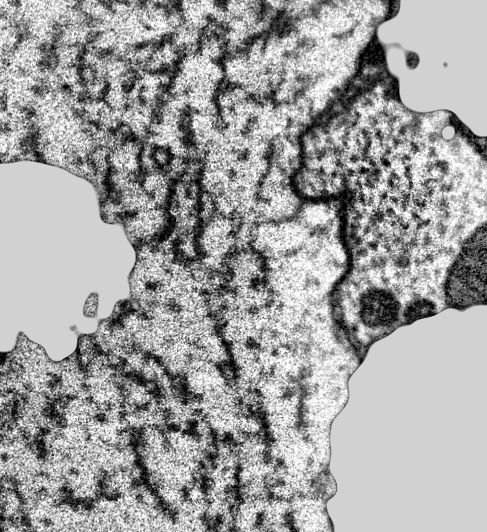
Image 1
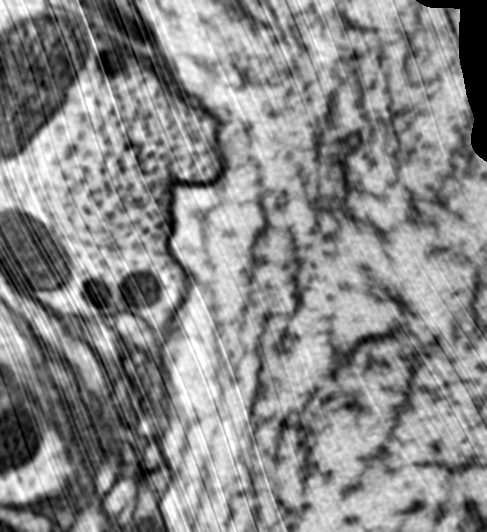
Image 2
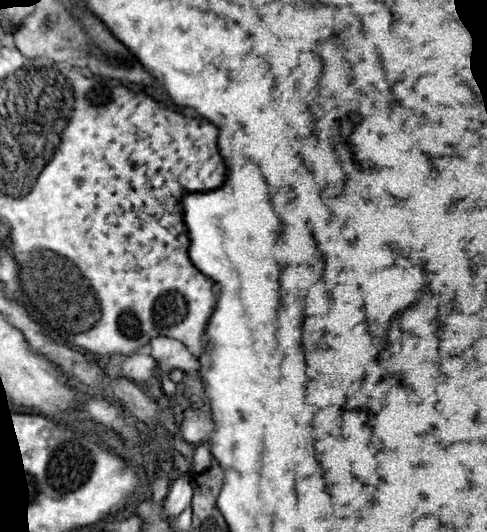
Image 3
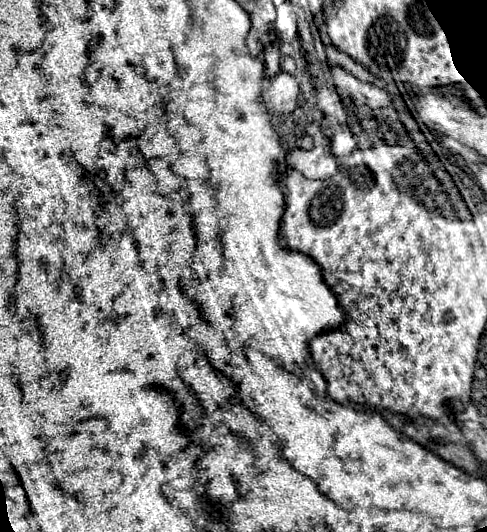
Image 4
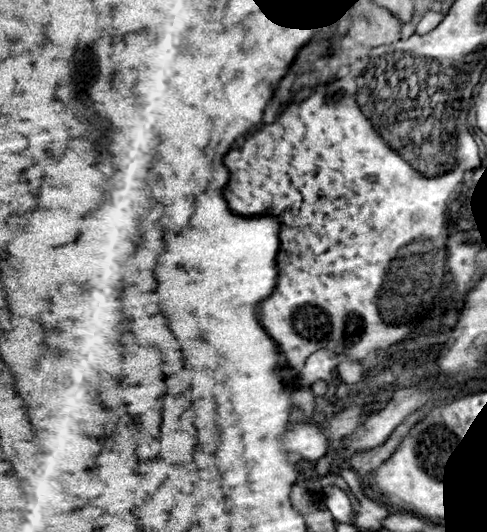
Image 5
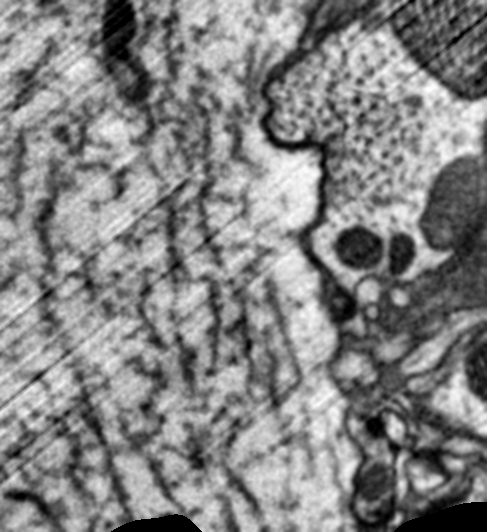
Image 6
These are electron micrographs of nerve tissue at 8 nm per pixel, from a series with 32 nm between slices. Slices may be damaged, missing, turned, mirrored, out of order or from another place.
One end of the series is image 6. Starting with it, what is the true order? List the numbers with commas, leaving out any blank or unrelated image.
6, 5, 4, 3, 2, 1

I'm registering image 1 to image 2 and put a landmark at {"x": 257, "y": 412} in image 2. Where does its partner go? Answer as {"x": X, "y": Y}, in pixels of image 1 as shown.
{"x": 259, "y": 427}

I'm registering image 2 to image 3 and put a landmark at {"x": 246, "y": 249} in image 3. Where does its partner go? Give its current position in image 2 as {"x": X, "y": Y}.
{"x": 227, "y": 245}

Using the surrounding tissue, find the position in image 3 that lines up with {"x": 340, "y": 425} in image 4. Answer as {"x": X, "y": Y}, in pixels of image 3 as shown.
{"x": 216, "y": 99}

